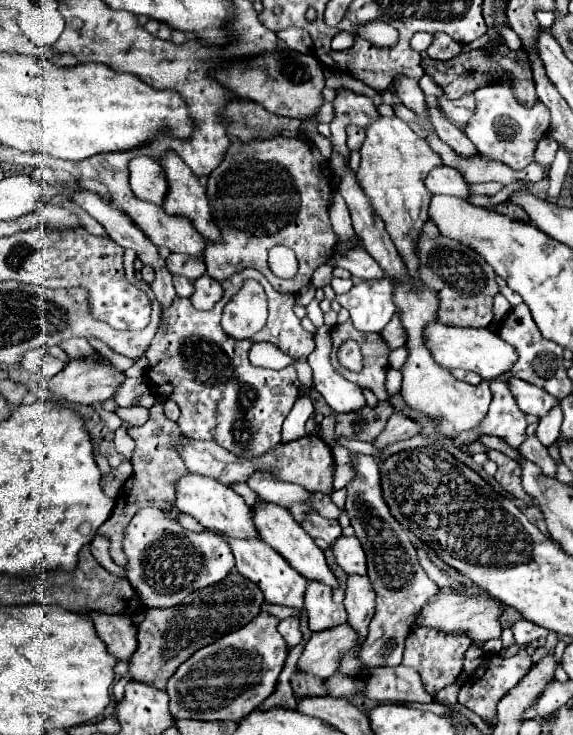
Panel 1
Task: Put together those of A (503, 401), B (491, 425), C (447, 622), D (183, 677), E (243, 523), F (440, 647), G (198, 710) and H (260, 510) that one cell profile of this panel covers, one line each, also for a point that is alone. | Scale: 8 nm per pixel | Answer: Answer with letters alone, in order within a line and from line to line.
A B
C
D G
E
F
H

